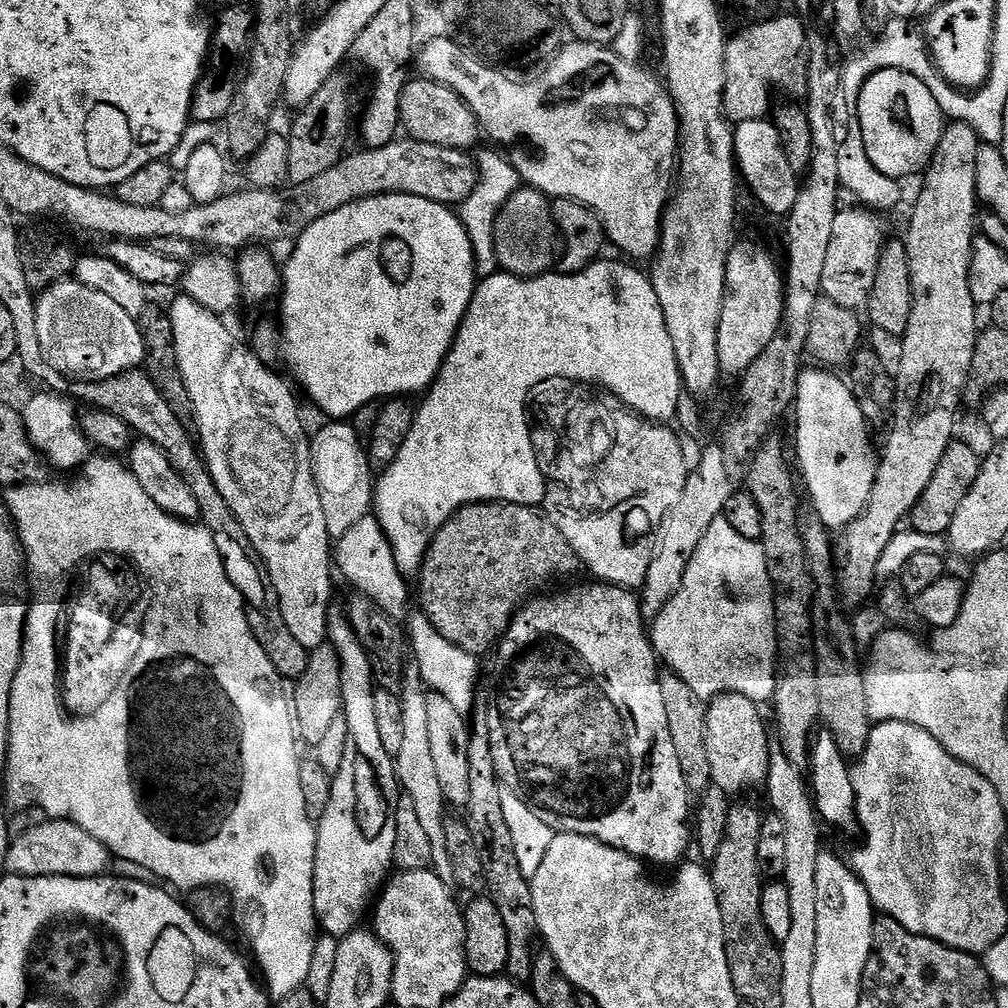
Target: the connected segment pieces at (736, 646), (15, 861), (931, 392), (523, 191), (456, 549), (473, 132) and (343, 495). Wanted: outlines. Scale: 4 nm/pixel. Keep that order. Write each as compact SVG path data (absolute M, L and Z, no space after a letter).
M709 534L702 538L700 545L690 558L686 566L686 572L682 578L682 584L678 586L674 598L661 611L660 615L655 617L650 624L650 639L652 646L656 650L657 657L669 664L671 675L680 679L681 682L692 691L692 695L700 702L711 702L716 697L721 696L723 692L732 692L735 696L745 696L750 700L757 702L768 702L772 699L772 694L776 689L776 669L778 667L778 653L775 643L760 644L760 628L756 625L756 620L752 617L752 592L748 587L752 584L752 576L748 571L752 568L750 561L744 557L744 552L740 548L735 548L732 544L727 544L724 540L719 540L716 534Z
M51 818L43 821L45 824L39 822L33 823L31 828L26 830L21 836L15 837L11 841L12 845L8 848L8 853L4 856L4 864L8 867L7 871L13 876L102 876L109 871L108 860L110 861L110 853L104 844L98 842L94 837L86 834L76 824L69 823L68 820L53 820Z
M949 123L934 150L932 160L923 173L924 189L912 208L912 221L908 224L908 237L903 237L909 270L909 286L912 289L912 305L909 308L908 325L900 344L900 369L894 372L894 403L891 405L892 433L884 444L876 465L874 486L870 498L858 518L850 522L834 540L834 584L848 604L860 606L878 584L876 567L882 552L894 538L900 524L905 523L913 506L922 498L926 486L934 478L938 462L953 443L952 431L956 428L956 411L960 408L960 395L970 384L972 359L976 349L977 307L969 292L969 269L972 267L972 235L978 232L978 201L976 199L976 155L982 141L968 124Z
M527 186L521 187L507 202L497 214L496 229L494 230L494 250L497 251L497 262L499 267L503 271L507 272L509 276L523 276L525 278L531 278L534 276L542 276L551 273L554 268L554 256L552 260L552 239L557 239L558 233L556 230L556 223L552 220L553 205L549 203L543 192L540 192L536 188L529 188Z
M503 502L471 504L454 513L446 526L438 529L428 551L424 553L424 562L418 573L420 604L424 607L421 609L442 638L471 656L483 658L497 647L525 601L547 589L544 587L555 576L564 576L575 568L578 568L578 561L571 546L548 517L536 508Z
M427 78L409 79L400 95L400 125L407 135L418 142L426 142L443 148L469 150L482 140L480 125L466 102L444 84L436 84Z
M328 422L317 436L311 437L310 447L312 477L320 495L326 530L329 537L339 538L362 517L369 515L374 491L374 469L357 429L351 423Z

